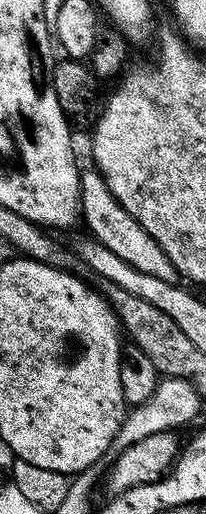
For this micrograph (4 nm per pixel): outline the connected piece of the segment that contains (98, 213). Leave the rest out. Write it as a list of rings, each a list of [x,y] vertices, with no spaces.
[[[95,169],[81,170],[80,213],[83,223],[88,225],[87,234],[106,245],[110,253],[118,253],[118,257],[122,257],[126,265],[134,265],[138,273],[150,273],[150,277],[158,277],[158,281],[177,282],[178,276],[174,265],[170,265],[170,257],[162,253],[162,245],[158,245],[158,241],[154,241],[154,237],[150,237],[150,233],[146,233],[146,229],[142,229],[142,225],[138,225],[138,221],[134,221],[134,217],[130,217],[126,209],[122,209],[122,205],[118,205],[106,181]]]

